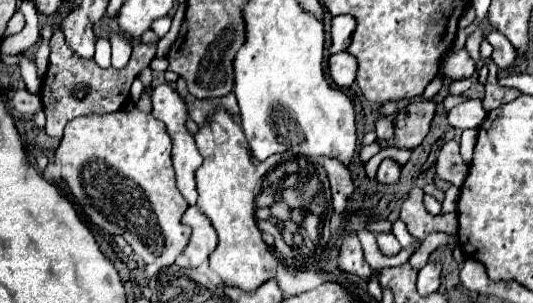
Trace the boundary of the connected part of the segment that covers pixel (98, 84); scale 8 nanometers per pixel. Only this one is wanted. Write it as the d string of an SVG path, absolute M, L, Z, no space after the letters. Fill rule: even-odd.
M55 27L53 37L51 37L51 55L49 55L49 69L47 75L43 79L41 85L41 103L43 103L43 111L47 117L47 125L45 131L53 137L61 137L63 129L69 121L89 115L89 113L113 113L119 111L127 101L129 101L129 87L133 83L133 79L145 69L149 67L151 59L155 57L155 45L145 45L141 41L133 43L133 53L129 59L129 65L125 69L101 69L93 59L91 61L83 61L81 57L75 57L75 53L65 45L63 33L59 27ZM81 83L85 85L85 97L79 99L75 93L81 87Z

